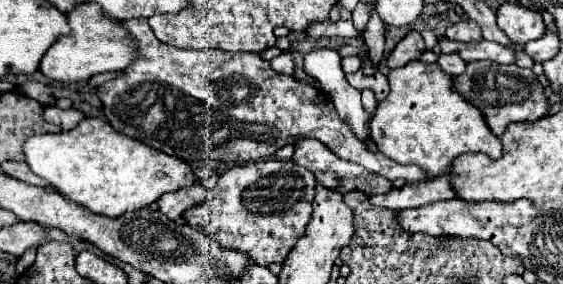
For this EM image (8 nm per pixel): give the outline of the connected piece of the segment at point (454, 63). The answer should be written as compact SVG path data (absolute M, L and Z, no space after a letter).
M441 55L437 63L445 73L451 73L451 75L461 75L465 73L465 67L467 67L467 63L457 55Z

